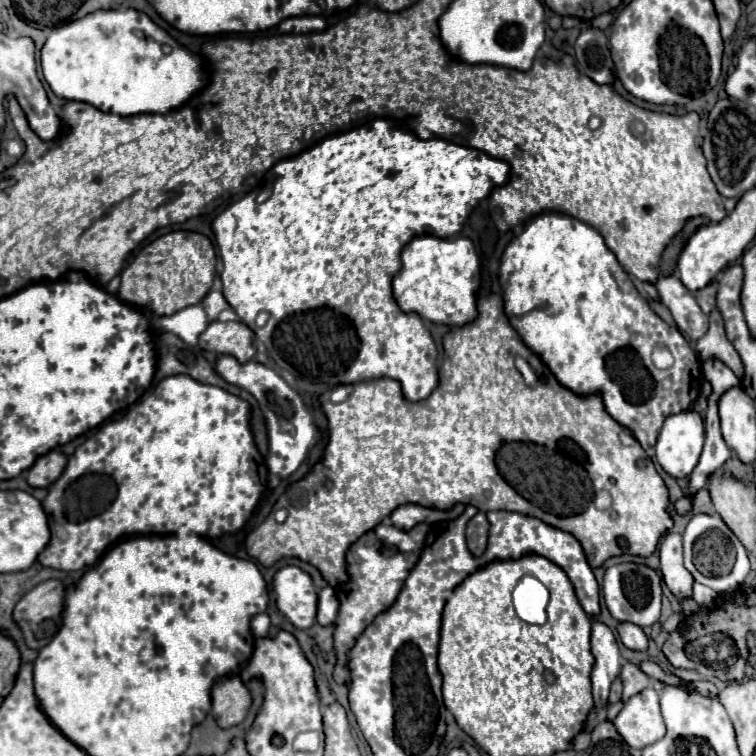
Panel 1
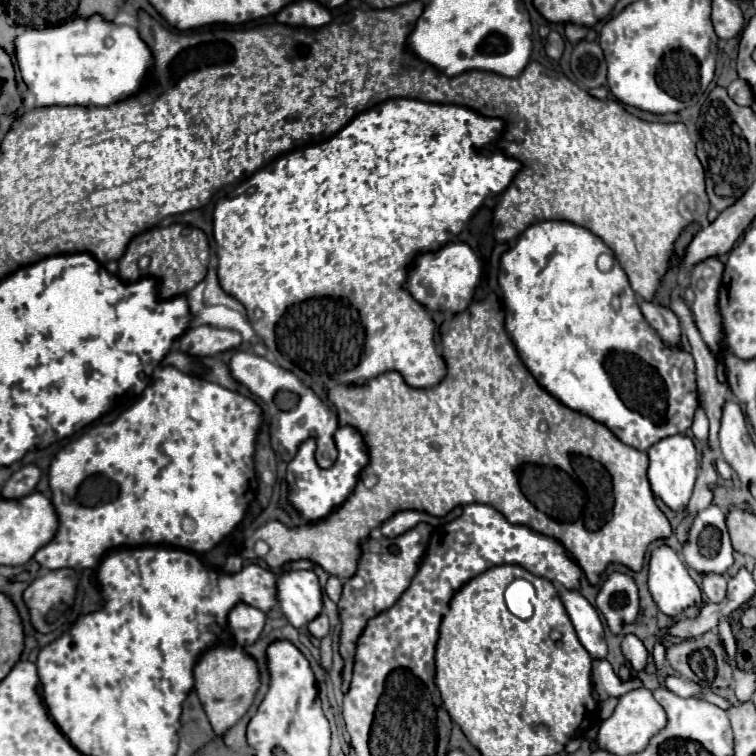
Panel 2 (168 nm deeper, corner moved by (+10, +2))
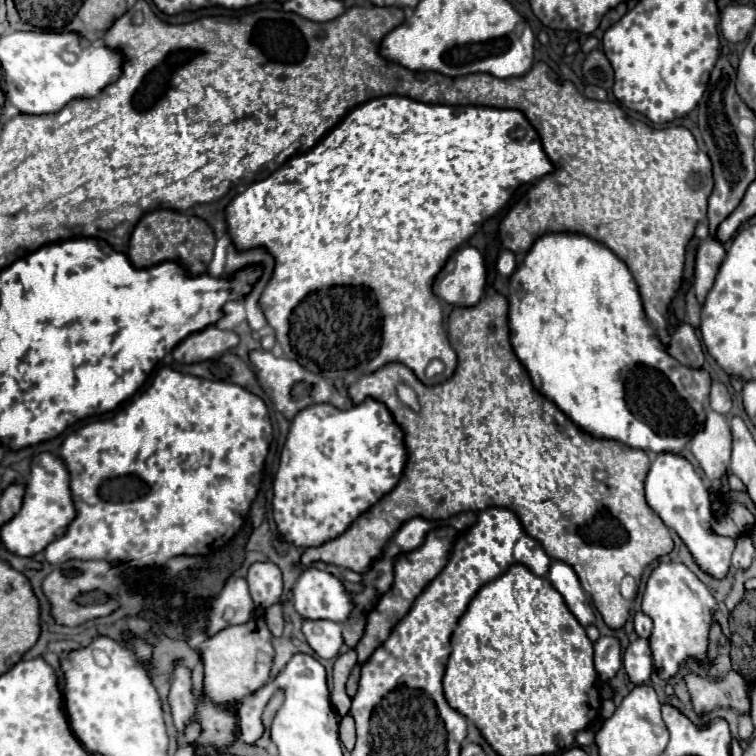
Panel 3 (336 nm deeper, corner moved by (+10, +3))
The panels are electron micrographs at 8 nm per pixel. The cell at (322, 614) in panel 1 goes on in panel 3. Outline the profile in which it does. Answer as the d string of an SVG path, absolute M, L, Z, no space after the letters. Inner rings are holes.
M306 619L302 625L302 633L308 641L308 645L314 649L316 655L322 659L336 659L338 651L344 643L342 639L342 625L334 621L312 621Z

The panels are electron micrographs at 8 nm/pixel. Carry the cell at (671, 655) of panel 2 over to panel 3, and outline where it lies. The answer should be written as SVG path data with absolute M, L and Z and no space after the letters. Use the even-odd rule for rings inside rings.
M730 671L724 677L724 681L718 681L718 683L712 683L694 673L686 675L684 679L692 695L692 705L698 717L702 717L704 713L712 713L714 709L720 709L720 707L730 707L740 715L750 711L748 685L744 677L738 675L736 671Z

